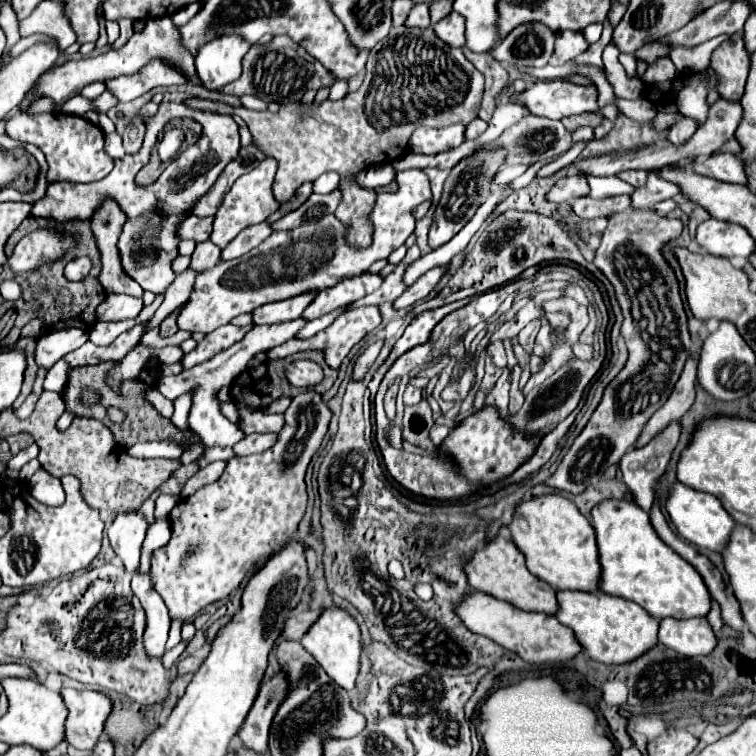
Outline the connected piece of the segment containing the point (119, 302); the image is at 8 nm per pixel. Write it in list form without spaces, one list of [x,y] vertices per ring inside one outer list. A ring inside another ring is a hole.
[[[108,294],[104,302],[96,308],[96,320],[100,322],[118,322],[126,318],[136,318],[144,308],[140,298],[126,294]]]

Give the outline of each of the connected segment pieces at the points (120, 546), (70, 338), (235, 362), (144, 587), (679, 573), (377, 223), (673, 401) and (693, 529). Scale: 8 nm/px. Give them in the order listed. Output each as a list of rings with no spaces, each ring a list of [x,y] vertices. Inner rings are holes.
[[[122,512],[108,528],[108,538],[114,552],[122,558],[128,572],[136,572],[140,566],[140,548],[148,530],[146,516],[140,512]]]
[[[66,328],[42,334],[36,346],[36,362],[42,368],[52,368],[60,358],[64,358],[66,354],[74,352],[84,342],[88,342],[88,336],[90,334],[80,328]]]
[[[298,318],[298,320],[292,320],[292,322],[284,322],[284,324],[274,324],[274,326],[254,326],[254,330],[248,332],[244,340],[240,340],[240,342],[236,342],[234,346],[230,346],[228,350],[216,354],[216,356],[210,358],[208,362],[204,362],[204,364],[200,364],[200,366],[196,366],[196,368],[184,370],[184,372],[178,374],[178,376],[162,378],[162,380],[158,382],[158,390],[160,390],[162,396],[166,396],[168,400],[176,400],[180,394],[192,394],[192,408],[190,408],[190,416],[188,416],[190,430],[196,432],[206,446],[234,446],[236,442],[240,442],[240,440],[244,438],[244,434],[240,432],[240,428],[238,428],[236,424],[232,424],[232,422],[220,412],[220,406],[218,406],[218,402],[216,402],[216,388],[231,385],[240,372],[246,370],[250,358],[254,358],[258,352],[264,352],[264,350],[268,350],[268,348],[274,348],[274,346],[284,344],[284,342],[290,340],[304,324],[306,324],[306,320]]]
[[[136,572],[132,580],[132,590],[140,598],[140,604],[146,610],[146,632],[144,632],[144,648],[150,656],[162,656],[164,644],[168,640],[168,628],[170,628],[170,616],[164,600],[160,600],[160,594],[152,588],[152,580],[146,574]]]
[[[604,500],[596,504],[590,512],[592,526],[596,532],[598,544],[598,560],[600,560],[600,590],[610,596],[620,596],[640,604],[650,616],[662,620],[666,616],[672,618],[694,618],[706,616],[710,610],[710,592],[702,580],[702,576],[684,560],[680,558],[670,546],[666,546],[650,524],[650,516],[640,510],[634,502],[626,500]]]
[[[380,196],[374,206],[374,240],[368,248],[352,248],[346,242],[346,226],[328,214],[312,226],[300,226],[292,232],[274,232],[258,248],[240,256],[236,262],[226,262],[224,280],[202,280],[194,284],[188,302],[178,314],[178,328],[190,332],[212,332],[232,318],[252,312],[254,308],[286,300],[304,292],[322,292],[336,286],[340,280],[360,276],[374,262],[384,260],[406,242],[414,232],[412,210],[396,212],[386,208],[386,196]]]
[[[688,358],[680,380],[674,386],[674,392],[670,394],[668,402],[658,408],[652,418],[646,422],[642,434],[636,440],[634,448],[646,446],[654,436],[658,436],[670,422],[676,422],[682,418],[682,414],[694,404],[694,380],[696,380],[696,366],[698,362],[694,358]]]
[[[674,482],[672,488],[670,488],[670,494],[668,494],[668,500],[666,500],[666,512],[670,514],[670,520],[672,524],[676,526],[678,534],[700,546],[700,548],[708,548],[708,550],[714,550],[714,552],[720,552],[734,528],[734,520],[730,518],[730,514],[722,508],[720,500],[712,494],[706,494],[706,492],[698,492],[698,490],[692,490],[680,482]]]

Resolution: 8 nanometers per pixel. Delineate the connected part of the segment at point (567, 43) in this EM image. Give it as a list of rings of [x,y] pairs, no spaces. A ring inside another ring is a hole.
[[[564,30],[556,38],[556,48],[554,48],[554,54],[550,58],[550,64],[560,66],[560,64],[566,64],[566,62],[572,62],[586,48],[588,48],[588,42],[586,42],[582,32]]]

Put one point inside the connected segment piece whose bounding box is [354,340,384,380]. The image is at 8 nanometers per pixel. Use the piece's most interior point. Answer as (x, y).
(366, 359)

